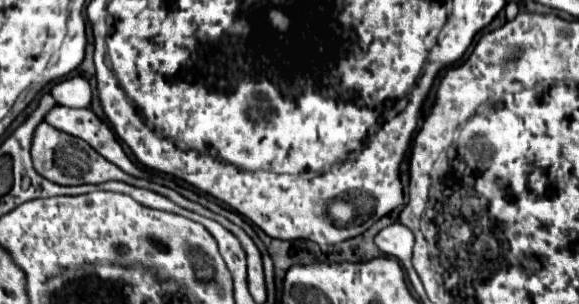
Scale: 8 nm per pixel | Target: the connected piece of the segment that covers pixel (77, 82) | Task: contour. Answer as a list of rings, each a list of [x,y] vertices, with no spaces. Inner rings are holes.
[[[72,76],[72,78],[56,82],[50,94],[54,96],[58,104],[70,106],[70,108],[88,108],[92,100],[90,84],[82,76]]]

